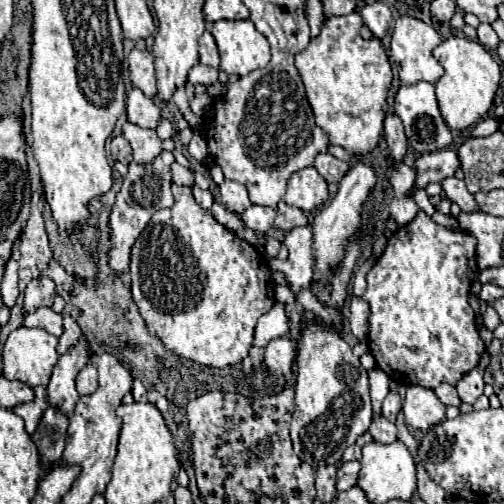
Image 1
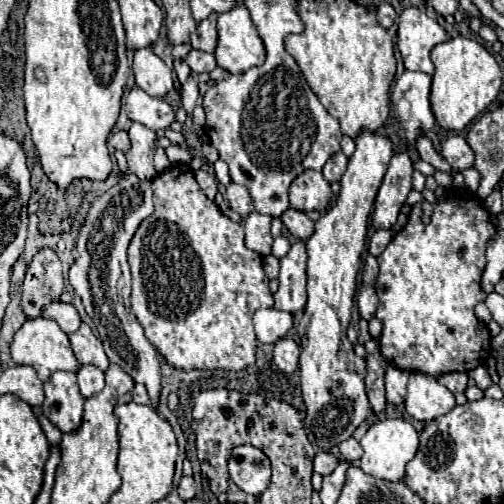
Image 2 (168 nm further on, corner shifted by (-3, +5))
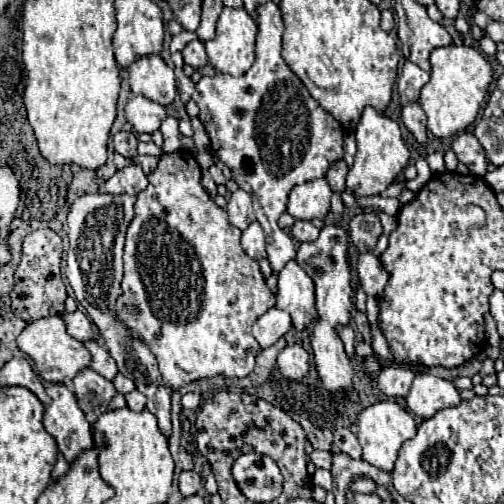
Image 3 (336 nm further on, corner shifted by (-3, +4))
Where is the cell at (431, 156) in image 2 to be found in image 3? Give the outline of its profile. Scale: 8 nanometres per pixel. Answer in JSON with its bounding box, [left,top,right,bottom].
[401,102,429,148]

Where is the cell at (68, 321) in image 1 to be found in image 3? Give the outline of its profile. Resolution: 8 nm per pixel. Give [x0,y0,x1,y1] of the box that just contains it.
[83,340,117,380]

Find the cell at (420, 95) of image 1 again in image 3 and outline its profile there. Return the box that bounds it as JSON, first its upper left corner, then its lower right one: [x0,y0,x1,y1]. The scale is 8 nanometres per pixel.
[397,62,429,108]

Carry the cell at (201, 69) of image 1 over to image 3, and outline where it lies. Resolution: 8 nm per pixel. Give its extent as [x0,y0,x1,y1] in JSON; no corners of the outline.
[183,40,209,70]

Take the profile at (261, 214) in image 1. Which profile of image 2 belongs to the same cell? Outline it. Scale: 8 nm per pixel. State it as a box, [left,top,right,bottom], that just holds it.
[243,211,273,257]

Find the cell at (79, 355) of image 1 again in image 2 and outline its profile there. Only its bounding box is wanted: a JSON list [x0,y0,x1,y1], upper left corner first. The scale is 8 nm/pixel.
[41,371,83,433]

